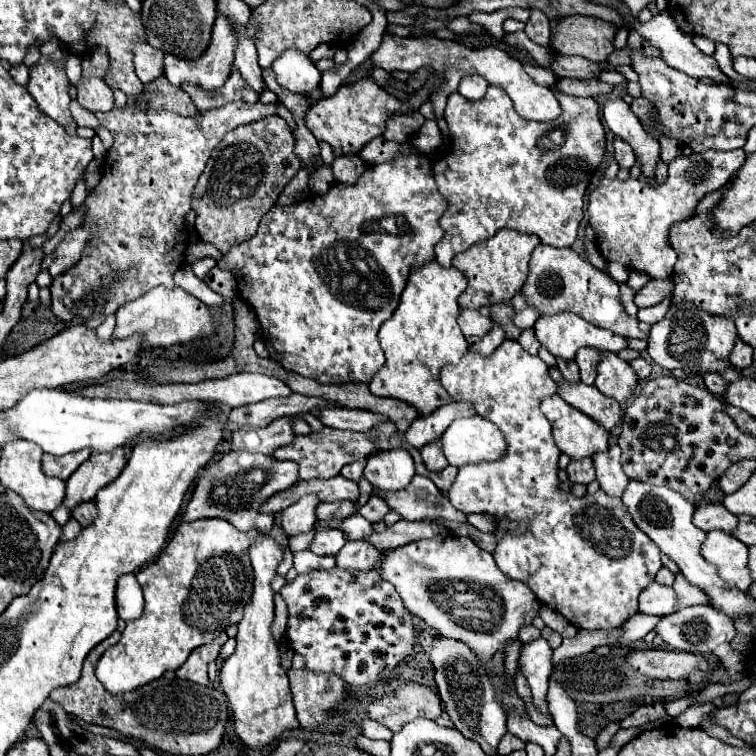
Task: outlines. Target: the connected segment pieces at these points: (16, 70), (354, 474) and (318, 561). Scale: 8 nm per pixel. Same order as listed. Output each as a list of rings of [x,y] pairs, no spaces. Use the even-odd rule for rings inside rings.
[[[20,63],[20,65],[14,65],[12,69],[10,69],[10,75],[12,75],[12,79],[18,83],[18,85],[26,85],[28,83],[28,67],[24,65],[24,63]]]
[[[358,459],[358,461],[352,461],[352,463],[344,465],[340,473],[342,473],[344,477],[352,479],[352,481],[360,481],[360,477],[362,477],[362,471],[364,471],[364,463],[366,463],[366,459]]]
[[[308,549],[294,553],[294,569],[296,573],[308,573],[312,569],[332,569],[334,557],[320,557]]]

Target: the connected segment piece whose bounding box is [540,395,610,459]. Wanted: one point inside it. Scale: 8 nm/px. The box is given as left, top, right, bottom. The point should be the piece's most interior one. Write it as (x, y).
(576, 434)

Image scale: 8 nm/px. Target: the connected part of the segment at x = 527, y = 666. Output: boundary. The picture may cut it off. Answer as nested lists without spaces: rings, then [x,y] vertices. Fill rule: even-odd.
[[[538,637],[526,645],[522,645],[520,659],[518,659],[522,675],[528,679],[528,685],[532,689],[534,705],[548,713],[548,703],[546,703],[546,691],[548,691],[548,675],[552,673],[552,647],[544,637]]]

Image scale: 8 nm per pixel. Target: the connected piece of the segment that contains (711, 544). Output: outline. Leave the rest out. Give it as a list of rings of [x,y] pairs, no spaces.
[[[710,531],[700,551],[708,563],[716,565],[718,575],[724,579],[728,587],[748,591],[748,587],[752,585],[752,579],[746,567],[748,547],[744,543],[740,543],[736,537],[724,531]]]

